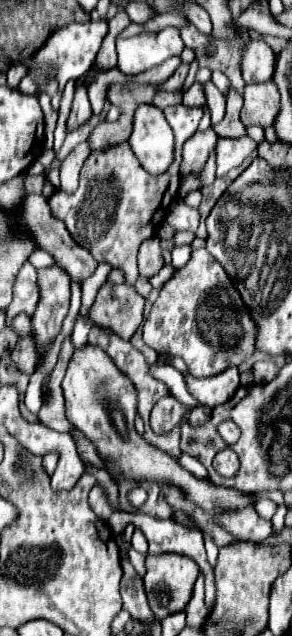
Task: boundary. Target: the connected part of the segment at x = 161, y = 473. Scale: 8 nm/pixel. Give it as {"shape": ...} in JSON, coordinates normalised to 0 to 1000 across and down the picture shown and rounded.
{"shape":[[[298,539],[291,546],[257,549],[229,574],[229,586],[209,602],[209,612],[216,612],[216,627],[223,627],[223,653],[236,665],[257,675],[271,675],[312,697],[325,697],[339,712],[360,715],[360,722],[387,725],[380,734],[394,737],[387,744],[394,756],[449,753],[449,756],[538,756],[545,763],[586,759],[586,763],[620,766],[640,785],[695,797],[702,803],[729,803],[736,797],[818,800],[818,797],[866,794],[846,775],[743,766],[716,756],[688,756],[661,750],[599,722],[572,719],[558,709],[510,700],[462,678],[469,615],[455,602],[442,599],[442,593],[401,580],[401,574],[380,568],[380,561],[346,546]]]}

